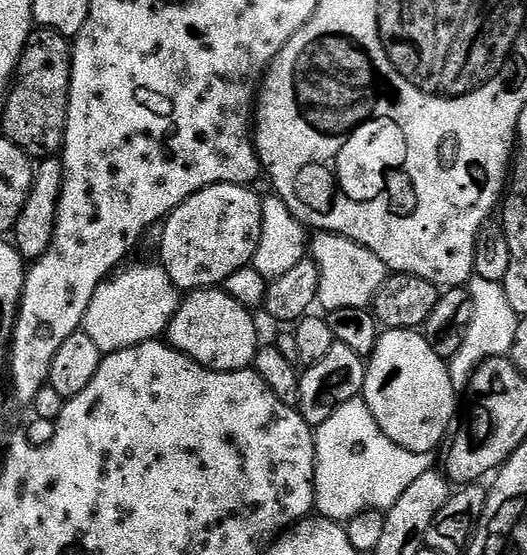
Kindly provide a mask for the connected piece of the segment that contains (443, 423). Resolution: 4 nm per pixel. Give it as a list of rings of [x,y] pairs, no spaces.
[[[385,330],[376,343],[374,353],[367,360],[366,381],[364,382],[363,400],[374,413],[381,428],[390,441],[399,445],[401,452],[413,451],[413,456],[428,457],[432,450],[443,441],[456,419],[456,391],[458,384],[452,380],[448,363],[420,336],[419,330]]]

